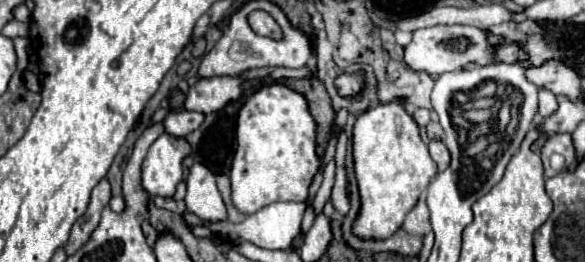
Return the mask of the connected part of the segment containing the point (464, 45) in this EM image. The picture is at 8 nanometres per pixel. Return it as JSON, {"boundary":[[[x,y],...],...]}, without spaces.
{"boundary":[[[433,26],[433,28],[421,28],[413,32],[413,40],[403,48],[405,64],[415,72],[429,72],[433,76],[439,76],[447,70],[455,70],[459,66],[467,66],[471,62],[475,64],[489,64],[489,62],[515,62],[515,50],[519,48],[519,42],[511,42],[511,46],[499,46],[499,50],[491,50],[487,46],[487,40],[483,38],[483,30],[473,26]]]}

